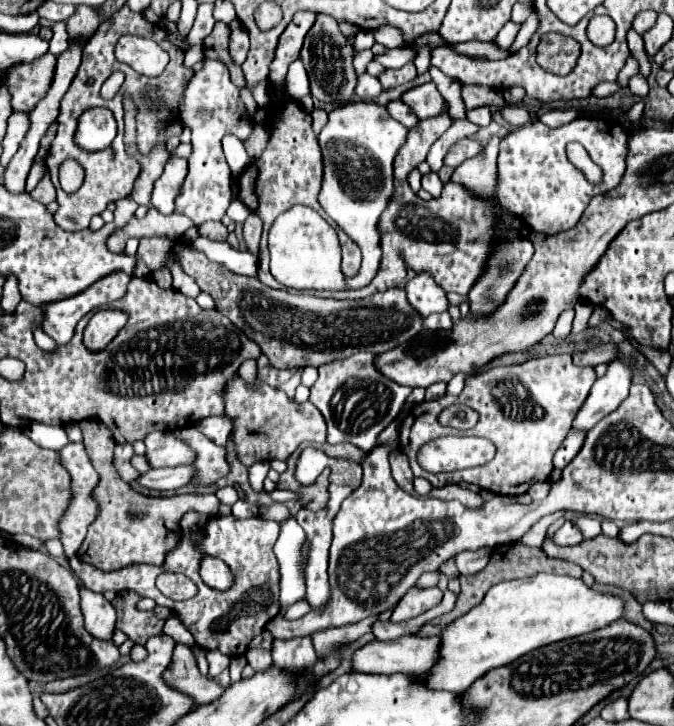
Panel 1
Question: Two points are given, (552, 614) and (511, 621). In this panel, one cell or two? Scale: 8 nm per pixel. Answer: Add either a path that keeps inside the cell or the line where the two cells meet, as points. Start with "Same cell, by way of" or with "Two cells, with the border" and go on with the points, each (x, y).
Same cell, by way of (532, 614)

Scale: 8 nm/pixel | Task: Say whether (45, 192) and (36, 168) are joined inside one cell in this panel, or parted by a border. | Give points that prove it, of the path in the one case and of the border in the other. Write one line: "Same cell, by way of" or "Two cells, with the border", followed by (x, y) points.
Two cells, with the border (30, 194), (37, 187), (37, 184), (39, 184), (39, 182), (43, 179), (45, 173), (47, 172)

